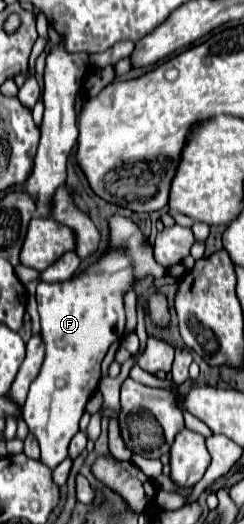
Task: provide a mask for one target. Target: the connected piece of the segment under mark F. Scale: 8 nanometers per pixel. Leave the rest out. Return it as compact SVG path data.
M112 215L108 217L108 227L110 227L108 249L82 275L76 275L62 283L40 281L36 287L40 337L46 345L46 357L44 357L38 377L30 385L28 399L22 407L22 417L30 433L36 437L40 445L40 461L46 463L46 467L50 469L54 469L68 457L68 443L78 433L78 423L80 423L80 417L84 415L86 401L90 399L90 395L96 391L100 383L100 363L104 355L108 353L110 345L124 335L124 295L128 291L134 291L136 283L148 275L152 275L154 279L160 279L166 275L164 267L158 265L154 259L152 245L146 241L144 233L132 219L122 217L122 215Z

